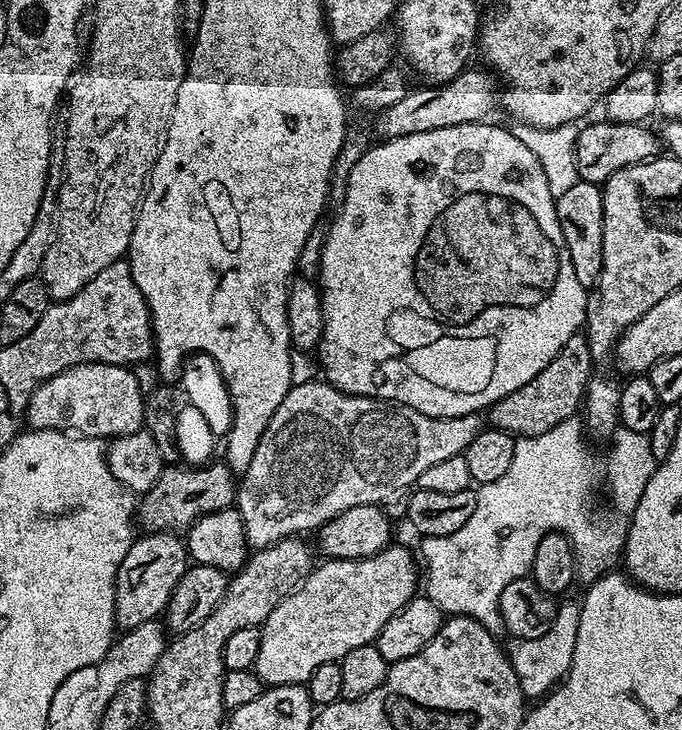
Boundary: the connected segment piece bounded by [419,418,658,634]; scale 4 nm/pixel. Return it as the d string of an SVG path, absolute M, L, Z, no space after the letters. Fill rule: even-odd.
M576 418L558 422L558 426L554 426L554 430L546 430L546 434L519 437L514 446L514 462L510 462L510 470L506 470L506 474L502 474L502 478L495 482L479 485L475 489L476 505L468 521L454 530L454 534L425 536L419 541L420 556L424 559L422 592L440 607L441 612L448 616L469 616L480 620L482 626L489 628L493 634L503 633L504 619L500 616L502 590L506 590L510 582L523 580L531 573L534 550L538 550L538 542L542 542L548 532L563 534L572 543L572 551L577 557L623 557L628 521L658 462L650 450L645 433L617 427L610 437L612 453L604 460L604 480L612 487L612 516L604 512L596 512L592 516L592 491L600 484L600 464L594 453L584 449L584 440L586 429Z

